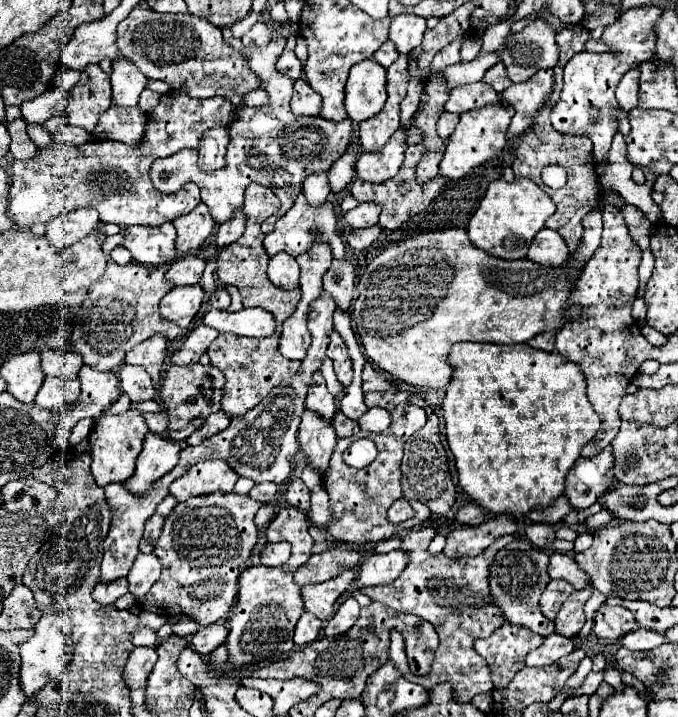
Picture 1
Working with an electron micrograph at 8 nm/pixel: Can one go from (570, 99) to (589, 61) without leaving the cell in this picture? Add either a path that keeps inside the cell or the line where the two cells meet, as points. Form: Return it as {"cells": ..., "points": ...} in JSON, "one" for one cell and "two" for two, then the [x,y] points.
{"cells":"one","points":[[568,97]]}

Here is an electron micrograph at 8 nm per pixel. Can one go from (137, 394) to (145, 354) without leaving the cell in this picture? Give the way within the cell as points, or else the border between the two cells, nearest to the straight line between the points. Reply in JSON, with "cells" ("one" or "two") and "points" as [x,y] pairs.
{"cells":"two","points":[[124,364],[139,365],[140,367],[143,367],[147,371],[147,374],[149,374],[151,380],[154,382],[154,385],[156,385],[157,388]]}

